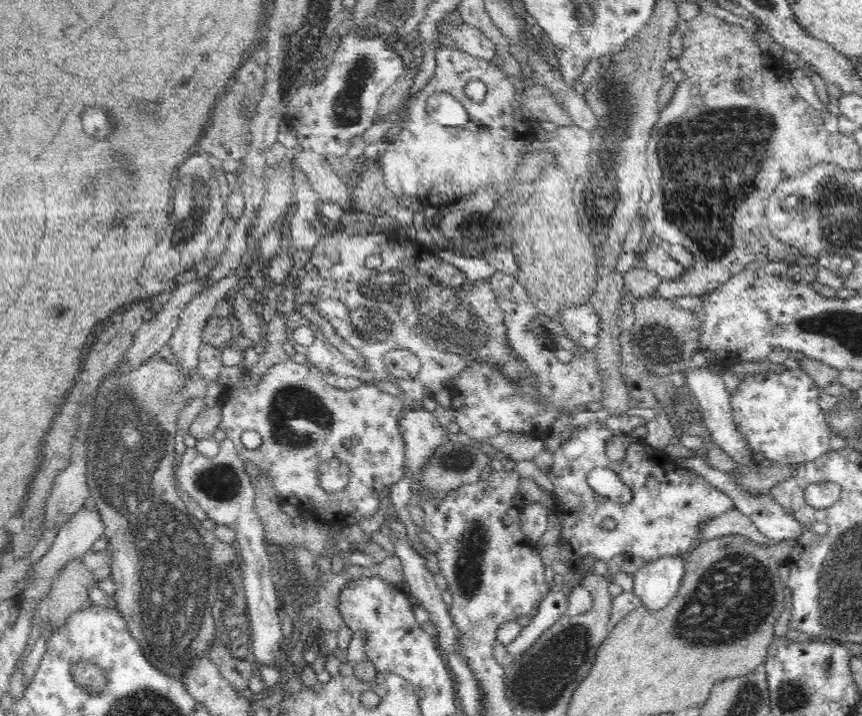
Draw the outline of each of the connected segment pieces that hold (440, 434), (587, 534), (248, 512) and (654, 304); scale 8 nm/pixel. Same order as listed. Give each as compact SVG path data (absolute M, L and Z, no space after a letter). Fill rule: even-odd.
M426 409L411 410L399 417L399 429L405 442L403 472L417 477L434 450L450 442L448 431L443 428L431 412Z
M604 422L590 423L578 429L570 438L553 452L553 463L547 476L555 486L554 495L560 499L559 506L566 510L566 516L562 516L562 535L557 543L560 552L556 560L560 560L568 566L574 574L576 586L580 587L582 576L586 576L594 569L590 568L588 558L592 556L596 561L601 560L608 563L614 556L620 554L628 555L628 558L640 558L646 562L658 560L662 556L686 556L691 552L701 539L701 525L710 521L714 516L720 516L728 510L735 508L734 501L725 492L708 484L708 481L695 471L688 471L677 459L672 459L664 449L655 449L647 443L638 443L638 448L630 444L626 452L626 458L622 462L612 463L606 454L606 442L616 436L612 430L608 429ZM596 467L609 467L614 472L618 472L622 481L632 491L632 500L628 504L616 504L612 501L599 498L597 492L587 481L588 473ZM604 518L614 518L616 524L622 524L620 528L603 528L600 526Z
M230 437L219 443L214 457L206 457L195 448L186 447L175 468L177 486L186 492L204 510L207 518L217 525L226 525L237 533L240 543L240 564L237 565L242 600L246 613L251 620L253 644L250 655L256 665L280 668L278 656L283 638L282 623L279 615L277 579L272 569L265 543L265 527L254 510L255 486L246 473L242 458Z
M651 295L650 297L637 298L633 300L633 311L635 314L634 325L630 330L631 345L634 355L641 358L646 368L655 375L666 377L672 372L682 372L690 365L692 356L699 351L701 329L703 322L696 317L694 311L682 309L674 305L669 298Z

